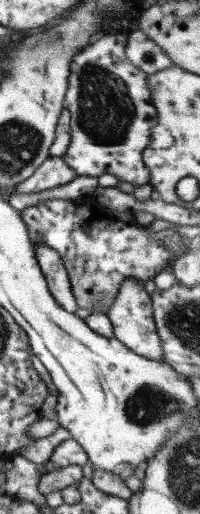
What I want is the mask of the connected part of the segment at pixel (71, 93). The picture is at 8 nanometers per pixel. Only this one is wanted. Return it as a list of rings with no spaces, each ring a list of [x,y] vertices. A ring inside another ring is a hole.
[[[128,32],[108,34],[72,58],[64,99],[64,109],[71,116],[71,138],[62,157],[78,176],[112,174],[119,181],[141,186],[150,184],[142,154],[159,116],[149,89],[149,75],[126,58],[129,38]]]

